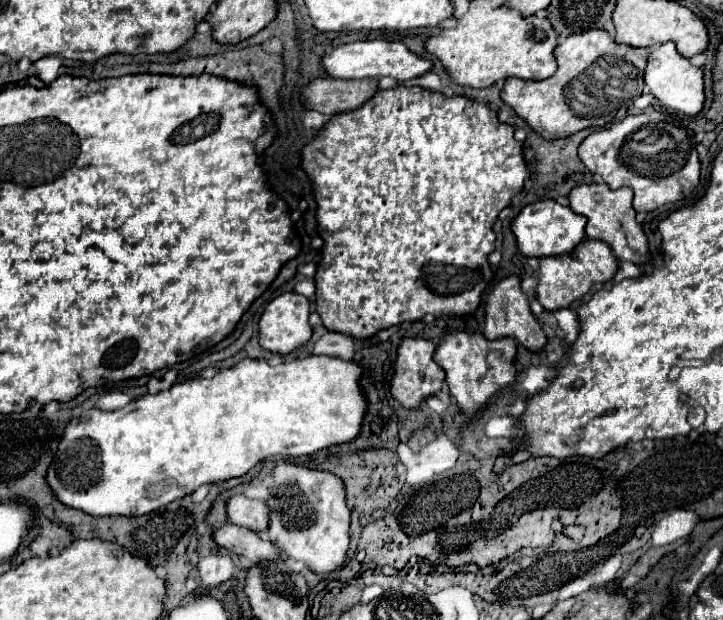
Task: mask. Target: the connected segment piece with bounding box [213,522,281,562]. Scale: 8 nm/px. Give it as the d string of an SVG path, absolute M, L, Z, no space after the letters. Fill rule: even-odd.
M229 522L213 532L213 540L219 546L231 550L233 554L237 554L239 558L245 558L249 562L257 562L261 558L265 558L265 560L281 558L277 546L273 542L265 542L255 532L249 532L247 528L241 528L241 526L235 526Z

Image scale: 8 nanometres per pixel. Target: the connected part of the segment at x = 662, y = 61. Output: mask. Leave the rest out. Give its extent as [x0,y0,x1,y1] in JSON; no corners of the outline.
[645,44,705,116]

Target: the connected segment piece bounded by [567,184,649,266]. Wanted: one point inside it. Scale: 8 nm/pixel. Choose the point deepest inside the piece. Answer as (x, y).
(610, 217)

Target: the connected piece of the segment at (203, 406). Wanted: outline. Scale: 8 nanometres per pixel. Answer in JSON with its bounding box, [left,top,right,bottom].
[47,356,365,516]

